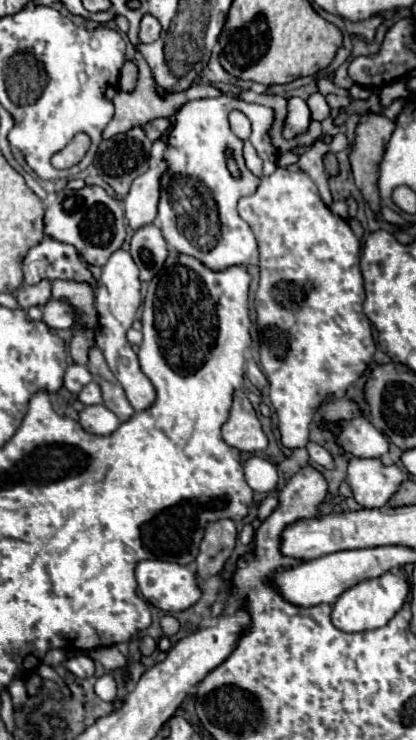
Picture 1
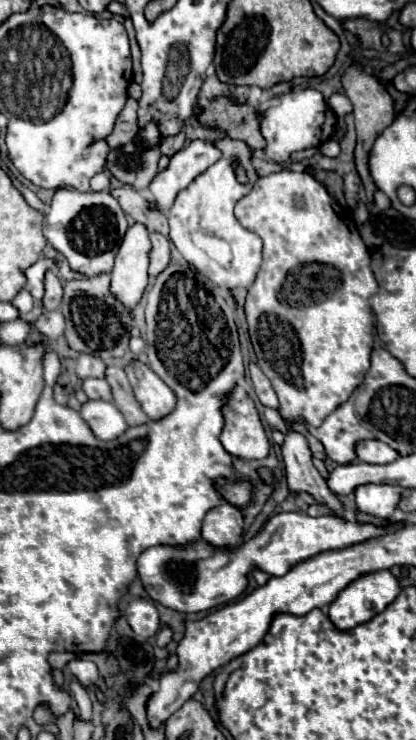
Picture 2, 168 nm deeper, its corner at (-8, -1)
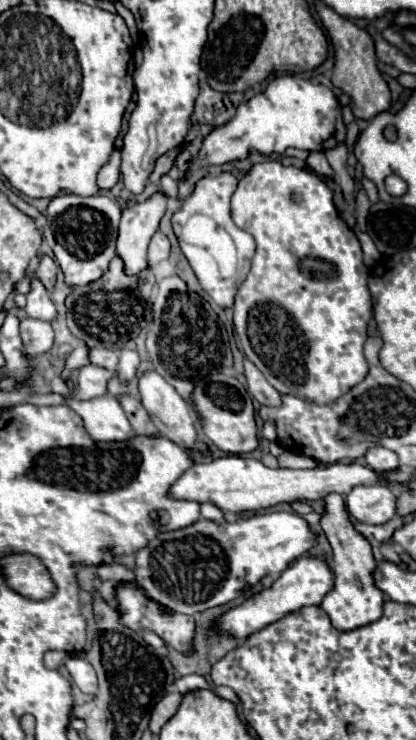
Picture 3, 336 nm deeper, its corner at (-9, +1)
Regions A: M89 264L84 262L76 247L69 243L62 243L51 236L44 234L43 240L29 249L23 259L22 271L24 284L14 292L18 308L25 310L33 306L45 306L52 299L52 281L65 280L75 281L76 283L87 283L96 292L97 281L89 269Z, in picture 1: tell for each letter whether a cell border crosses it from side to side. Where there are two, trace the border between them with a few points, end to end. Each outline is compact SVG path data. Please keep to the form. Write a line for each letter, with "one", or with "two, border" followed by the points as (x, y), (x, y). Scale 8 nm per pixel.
A: two, border (51, 282), (46, 278), (42, 278), (34, 284), (23, 284)

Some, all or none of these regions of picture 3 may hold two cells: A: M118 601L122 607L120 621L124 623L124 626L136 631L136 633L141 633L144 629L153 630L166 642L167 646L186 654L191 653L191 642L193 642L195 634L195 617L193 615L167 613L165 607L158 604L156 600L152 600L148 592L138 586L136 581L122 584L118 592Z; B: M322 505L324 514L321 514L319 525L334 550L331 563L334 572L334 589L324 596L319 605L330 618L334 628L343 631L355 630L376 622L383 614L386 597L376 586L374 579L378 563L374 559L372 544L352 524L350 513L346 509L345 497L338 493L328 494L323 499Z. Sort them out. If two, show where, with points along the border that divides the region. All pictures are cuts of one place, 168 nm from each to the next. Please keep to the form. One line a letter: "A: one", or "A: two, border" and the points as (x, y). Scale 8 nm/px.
A: one
B: one

